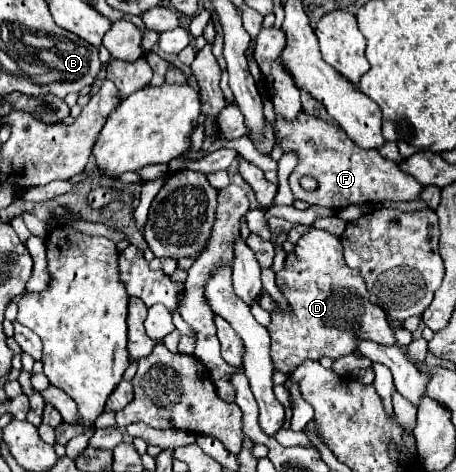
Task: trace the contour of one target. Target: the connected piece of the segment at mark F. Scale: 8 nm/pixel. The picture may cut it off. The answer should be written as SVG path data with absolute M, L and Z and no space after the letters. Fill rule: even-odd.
M300 114L294 122L284 122L276 118L276 136L282 140L284 152L296 150L298 152L298 166L290 174L290 188L294 198L306 200L308 204L328 206L334 210L346 208L348 204L362 204L362 202L380 202L380 200L418 200L424 186L404 174L396 162L386 160L378 154L378 150L362 150L350 142L348 134L328 124L322 118ZM302 176L312 176L318 182L314 192L308 192L300 186Z

